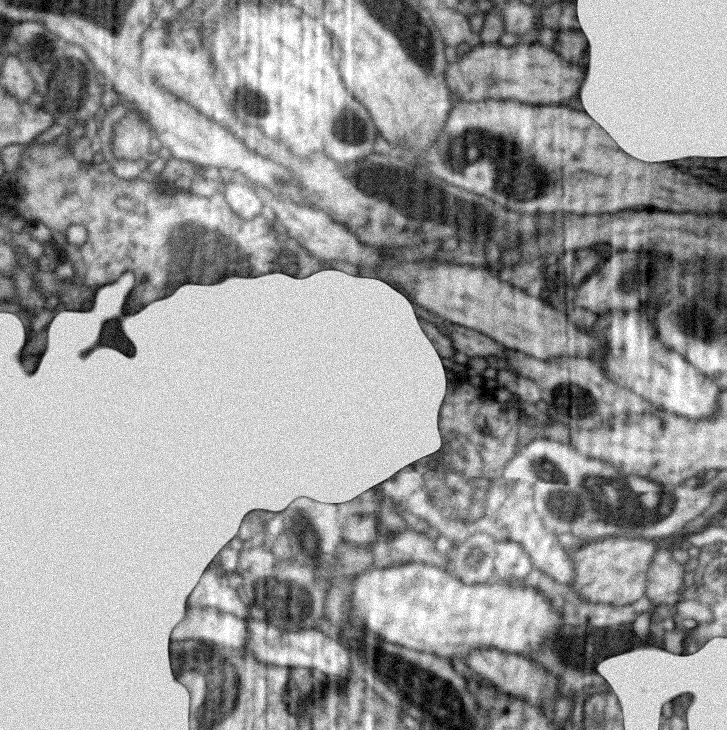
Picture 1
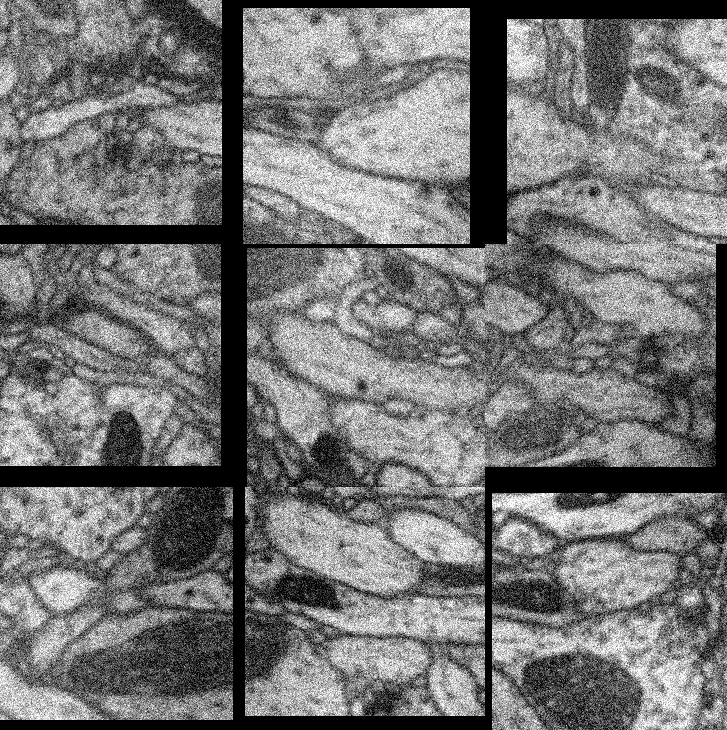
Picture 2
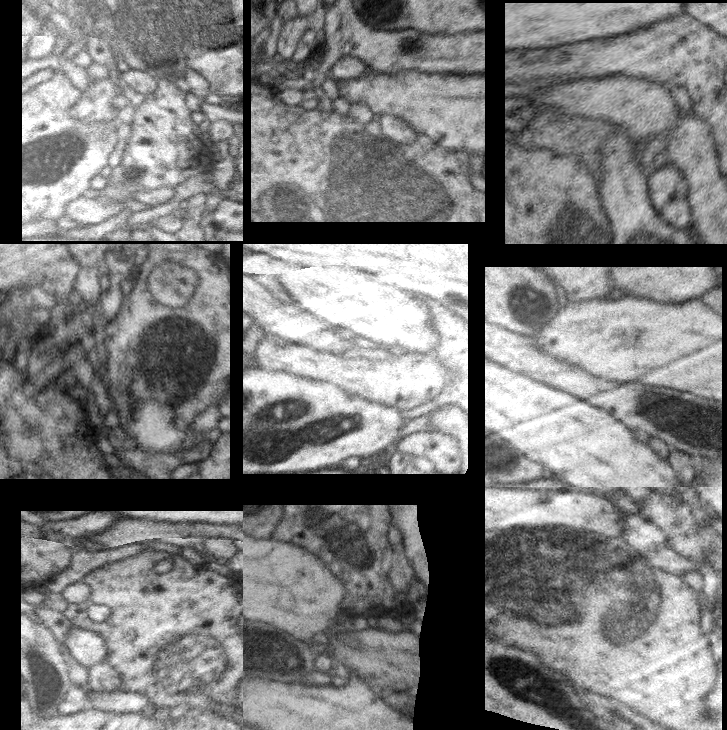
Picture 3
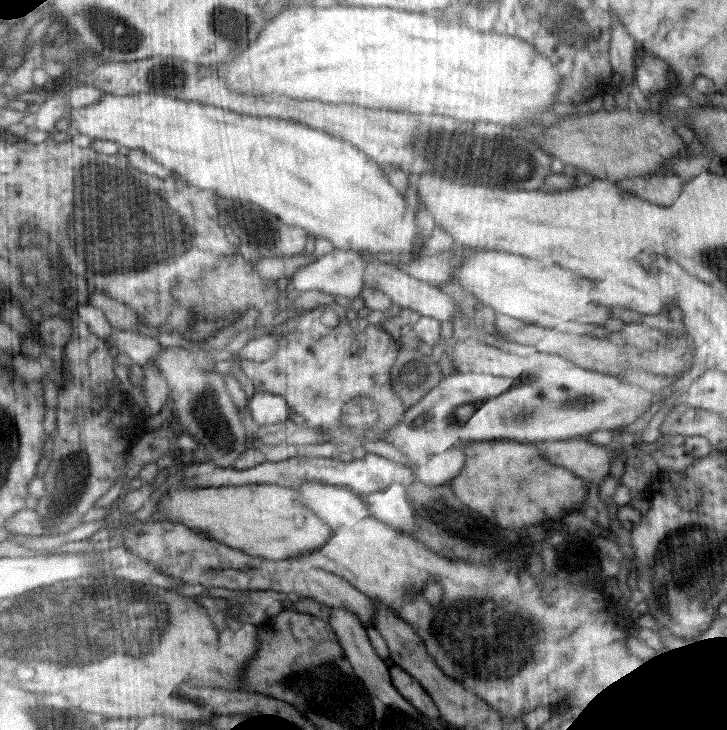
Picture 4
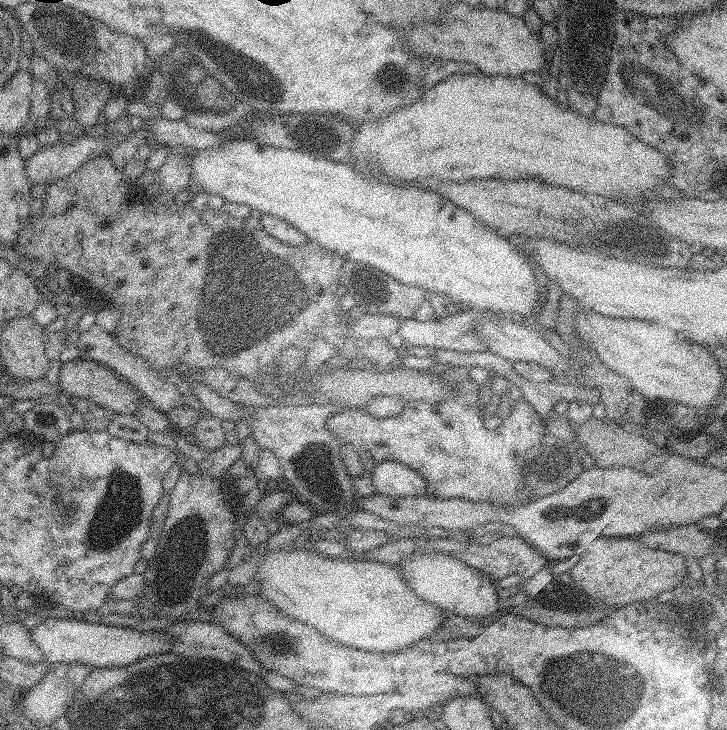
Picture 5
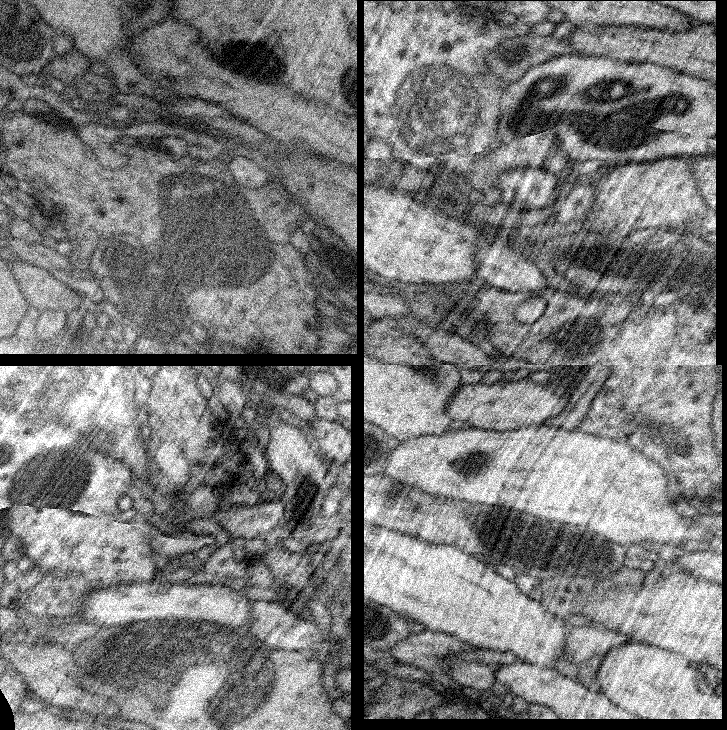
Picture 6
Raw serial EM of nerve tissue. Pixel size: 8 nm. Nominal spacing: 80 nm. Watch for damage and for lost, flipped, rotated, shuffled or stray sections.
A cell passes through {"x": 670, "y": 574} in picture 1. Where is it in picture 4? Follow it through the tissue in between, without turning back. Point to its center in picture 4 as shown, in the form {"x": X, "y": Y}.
{"x": 590, "y": 463}

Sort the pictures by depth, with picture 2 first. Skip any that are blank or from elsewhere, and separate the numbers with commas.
2, 5, 4, 3, 6, 1

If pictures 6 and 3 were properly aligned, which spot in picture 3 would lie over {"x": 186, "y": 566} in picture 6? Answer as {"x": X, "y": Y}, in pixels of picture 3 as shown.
{"x": 112, "y": 230}

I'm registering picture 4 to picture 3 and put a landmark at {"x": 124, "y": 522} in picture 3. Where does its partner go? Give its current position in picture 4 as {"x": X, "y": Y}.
{"x": 336, "y": 258}

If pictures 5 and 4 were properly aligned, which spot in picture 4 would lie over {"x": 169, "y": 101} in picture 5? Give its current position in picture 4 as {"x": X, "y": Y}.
{"x": 37, "y": 68}

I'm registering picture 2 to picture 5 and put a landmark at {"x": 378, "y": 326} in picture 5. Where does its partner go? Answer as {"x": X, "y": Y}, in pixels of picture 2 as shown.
{"x": 406, "y": 317}

